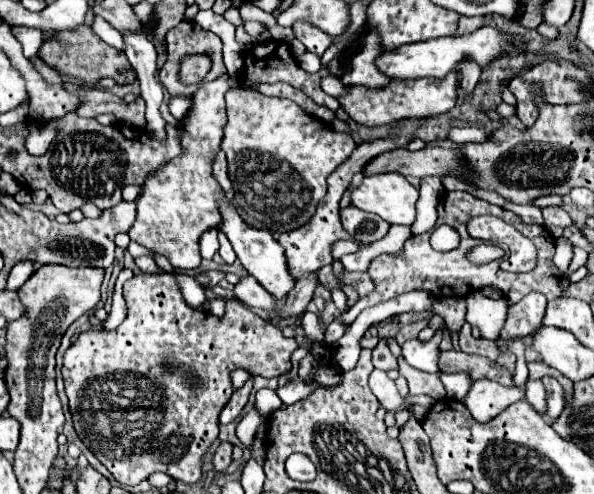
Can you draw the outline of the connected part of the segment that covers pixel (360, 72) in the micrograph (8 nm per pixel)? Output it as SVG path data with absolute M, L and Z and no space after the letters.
M375 34L365 36L365 42L361 44L361 48L355 52L355 56L351 56L349 72L343 74L341 82L345 86L359 84L359 86L367 86L371 90L389 86L389 82L393 78L381 76L381 72L377 72L377 64L373 64L373 60L377 60L377 56L379 56L379 38Z

